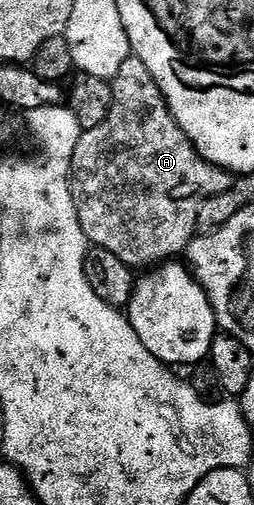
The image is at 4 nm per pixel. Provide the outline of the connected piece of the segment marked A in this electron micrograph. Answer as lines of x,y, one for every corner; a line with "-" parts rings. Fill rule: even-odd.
134,55
127,57
110,83
112,103
105,123
84,129
73,151
73,207
77,207
81,231
85,231
94,248
117,255
121,263
136,271
147,271
186,254
197,236
197,211
201,203
213,195
221,195
221,191
229,191
233,177
227,170
209,163
193,147
177,119
173,119
153,75
149,75
149,67
141,59

